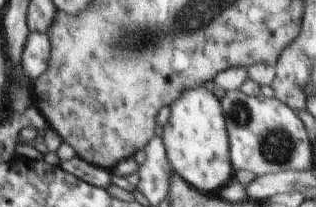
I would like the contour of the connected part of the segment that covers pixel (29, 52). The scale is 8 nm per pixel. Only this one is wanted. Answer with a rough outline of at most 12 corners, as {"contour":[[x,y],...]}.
{"contour":[[30,32],[22,64],[30,80],[49,67],[47,35]]}

